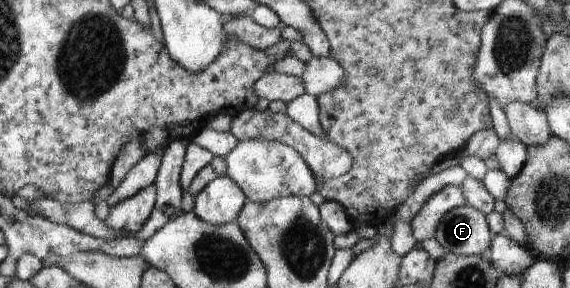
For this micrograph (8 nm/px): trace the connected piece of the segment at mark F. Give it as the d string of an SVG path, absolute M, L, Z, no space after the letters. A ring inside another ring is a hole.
M469 204L457 207L443 215L434 238L447 253L481 257L489 249L492 238L485 217Z

